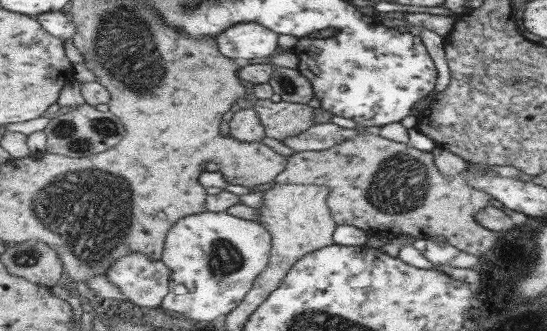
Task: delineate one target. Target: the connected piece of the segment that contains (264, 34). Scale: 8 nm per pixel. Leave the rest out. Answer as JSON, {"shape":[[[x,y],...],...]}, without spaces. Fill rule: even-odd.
{"shape":[[[237,23],[217,35],[217,44],[228,58],[239,61],[268,57],[278,47],[278,32],[259,23]]]}

